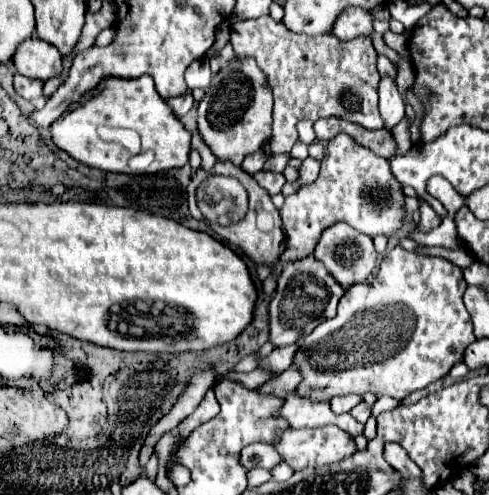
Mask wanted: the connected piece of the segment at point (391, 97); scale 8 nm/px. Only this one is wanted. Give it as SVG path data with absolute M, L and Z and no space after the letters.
M388 76L382 78L378 94L380 94L380 116L384 120L384 128L392 132L392 128L404 118L404 102L398 94L396 82Z

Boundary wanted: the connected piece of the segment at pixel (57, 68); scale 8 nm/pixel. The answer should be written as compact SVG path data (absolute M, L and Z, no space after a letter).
M30 38L18 46L14 66L22 76L46 82L62 74L62 54L52 44Z

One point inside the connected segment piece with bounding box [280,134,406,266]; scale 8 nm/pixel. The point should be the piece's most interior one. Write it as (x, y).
(355, 185)

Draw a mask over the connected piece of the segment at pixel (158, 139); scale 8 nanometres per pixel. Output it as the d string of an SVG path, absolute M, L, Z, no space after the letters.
M146 74L136 80L104 78L96 90L82 96L80 102L70 106L68 112L50 126L50 132L54 144L66 150L74 160L104 172L118 172L118 174L154 174L154 172L168 172L170 168L182 168L188 162L192 136L174 116L170 106L160 98L160 94L154 88L154 80L150 80L150 76Z

